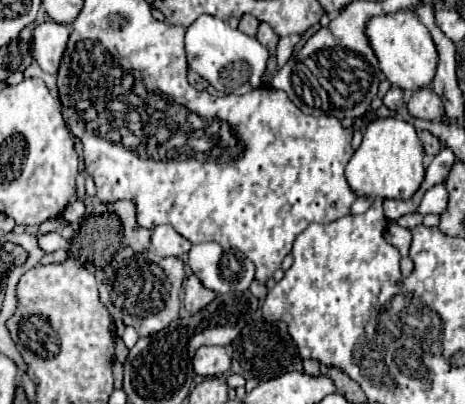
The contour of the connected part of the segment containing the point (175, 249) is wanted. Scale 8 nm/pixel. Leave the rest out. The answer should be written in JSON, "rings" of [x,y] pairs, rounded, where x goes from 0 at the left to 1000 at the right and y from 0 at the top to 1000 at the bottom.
{"rings":[[[340,557],[327,567],[327,616],[348,636],[387,636],[409,611],[413,601],[366,557]]]}

